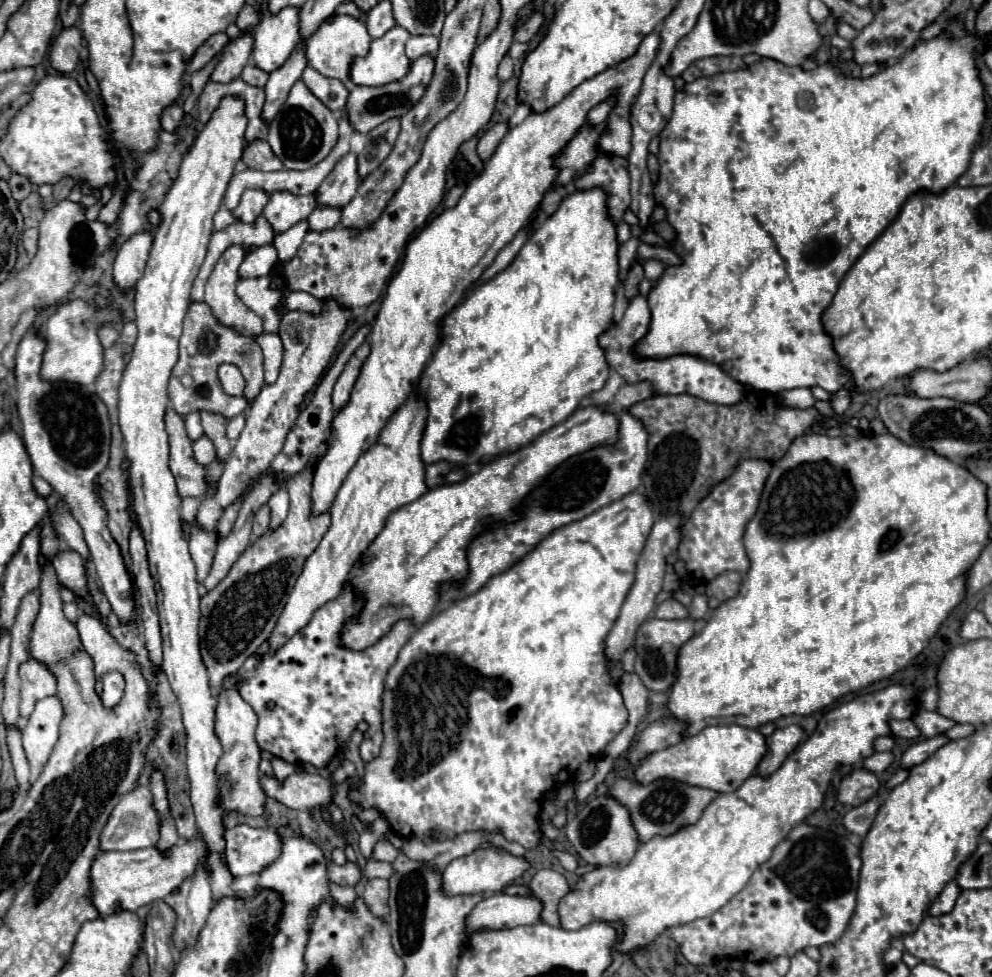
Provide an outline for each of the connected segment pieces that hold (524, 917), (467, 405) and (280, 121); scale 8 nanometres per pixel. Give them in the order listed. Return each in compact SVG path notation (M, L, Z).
M497 893L485 897L467 915L465 933L471 935L479 929L513 929L519 925L539 923L541 903L535 897Z
M589 189L583 193L569 193L561 201L559 209L551 217L547 217L539 225L539 229L533 231L529 241L521 247L519 255L515 257L515 261L505 271L501 271L499 275L495 275L487 283L479 285L473 293L469 293L465 297L463 303L459 303L449 315L443 317L441 341L439 341L429 365L421 373L419 389L417 389L419 397L427 403L427 409L429 409L423 439L421 439L421 459L425 465L447 461L451 465L465 467L465 465L481 463L483 457L499 457L499 455L515 453L515 449L523 449L523 445L529 445L531 441L535 441L535 437L539 437L547 429L555 427L557 423L565 421L579 407L579 403L585 395L589 395L589 393L593 393L605 385L605 379L609 375L609 365L605 361L601 347L597 345L597 337L613 323L615 287L619 283L617 281L617 273L619 273L617 247L619 245L617 245L617 235L615 235L615 223L607 215L605 199L607 199L607 195L601 189Z
M297 81L291 91L289 97L285 101L285 105L281 107L279 115L271 121L269 125L269 135L267 141L273 149L273 153L283 161L283 165L287 169L309 169L315 163L323 161L327 157L327 153L333 149L333 145L337 143L337 119L333 115L331 109L327 109L309 89L303 81Z

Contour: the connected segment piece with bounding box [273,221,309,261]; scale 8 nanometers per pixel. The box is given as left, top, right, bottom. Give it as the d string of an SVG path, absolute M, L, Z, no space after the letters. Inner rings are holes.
M299 221L291 229L287 229L283 233L277 233L273 245L275 245L277 253L279 253L279 261L289 261L289 259L295 257L299 245L303 243L303 238L305 237L305 233L307 233L307 227L309 227L307 221Z

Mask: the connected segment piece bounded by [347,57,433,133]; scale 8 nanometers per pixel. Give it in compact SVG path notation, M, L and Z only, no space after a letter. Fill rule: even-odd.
M419 57L419 59L411 61L409 73L399 81L393 81L393 83L387 83L381 87L359 87L359 85L353 87L349 93L349 99L347 99L347 117L349 117L349 123L353 125L355 133L369 133L383 121L405 115L407 109L411 109L421 99L425 87L431 81L431 75L433 75L433 59ZM421 81L423 81L423 89L421 89Z

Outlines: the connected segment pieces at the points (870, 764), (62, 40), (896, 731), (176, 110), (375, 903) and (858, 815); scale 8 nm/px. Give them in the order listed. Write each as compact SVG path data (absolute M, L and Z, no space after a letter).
M885 751L885 753L873 753L871 757L867 757L863 761L863 767L873 773L883 773L891 763L893 763L893 753Z
M79 27L63 29L51 45L51 65L61 73L69 73L75 69L81 49L81 31Z
M895 719L889 723L889 727L891 727L891 733L895 737L901 737L901 739L919 739L921 737L919 729L913 725L911 719L903 719L903 721Z
M171 105L171 107L167 107L167 109L163 111L161 125L163 125L163 129L165 129L165 131L173 133L173 131L177 131L177 129L181 127L183 117L185 117L183 107L181 107L181 105Z
M369 881L365 885L363 901L367 901L367 907L371 909L371 913L375 913L375 917L387 919L387 913L389 913L387 897L389 897L387 881Z
M865 801L853 809L849 809L843 817L843 825L849 833L855 833L859 837L867 835L867 829L871 827L875 819L875 801Z

